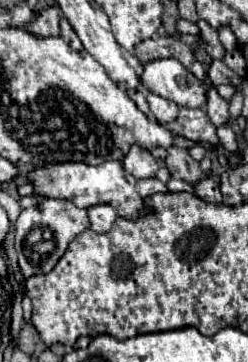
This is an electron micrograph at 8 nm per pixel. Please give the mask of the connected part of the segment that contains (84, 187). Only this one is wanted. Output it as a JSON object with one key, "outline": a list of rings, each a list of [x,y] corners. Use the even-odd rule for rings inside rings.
{"outline":[[[79,162],[49,164],[35,172],[29,172],[29,178],[35,184],[35,194],[43,194],[45,198],[65,198],[65,200],[71,200],[73,204],[77,204],[79,208],[109,204],[125,220],[137,220],[137,218],[153,212],[145,204],[145,200],[137,194],[135,186],[131,186],[125,180],[123,168],[119,162],[105,162],[101,166],[87,166],[87,164],[79,164]]]}

